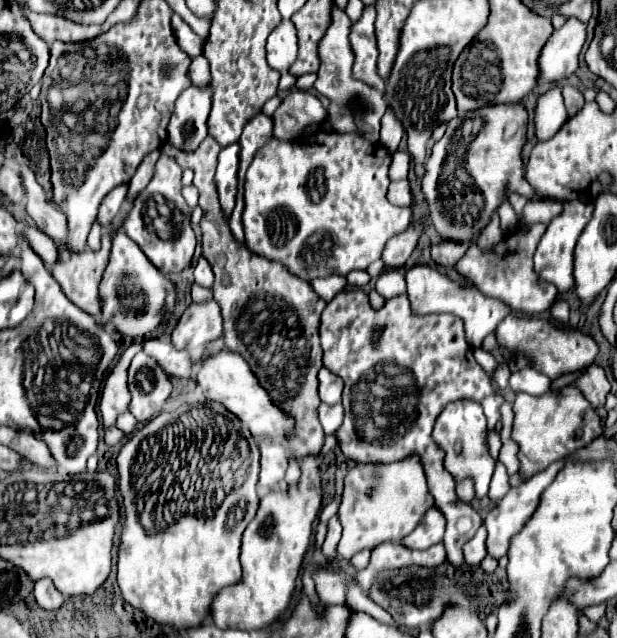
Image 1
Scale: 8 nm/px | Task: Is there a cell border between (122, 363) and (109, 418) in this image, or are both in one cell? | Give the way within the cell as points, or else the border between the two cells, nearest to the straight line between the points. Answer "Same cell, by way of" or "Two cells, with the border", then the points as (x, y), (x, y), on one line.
Same cell, by way of (108, 411)

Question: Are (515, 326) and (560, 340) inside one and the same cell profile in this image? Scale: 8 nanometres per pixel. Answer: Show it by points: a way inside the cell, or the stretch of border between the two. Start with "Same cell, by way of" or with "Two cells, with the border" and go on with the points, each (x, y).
Same cell, by way of (536, 343)

